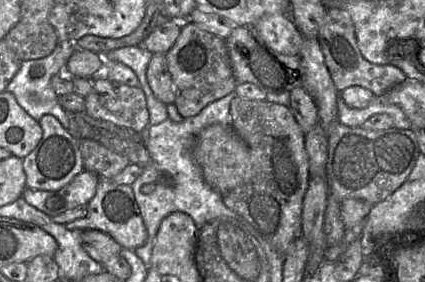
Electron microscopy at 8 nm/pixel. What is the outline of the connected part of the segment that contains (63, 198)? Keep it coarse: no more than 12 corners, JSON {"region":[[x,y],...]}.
{"region":[[84,170],[57,191],[21,198],[49,217],[86,206],[99,176]]}

